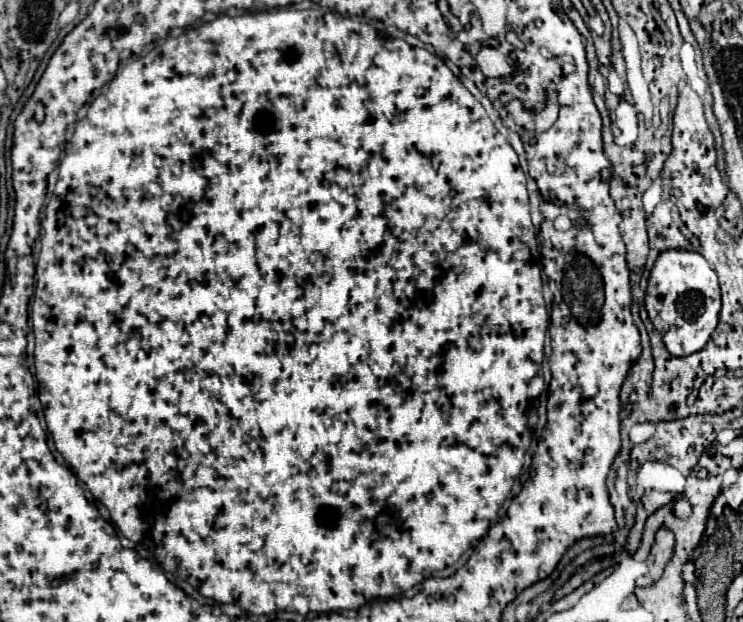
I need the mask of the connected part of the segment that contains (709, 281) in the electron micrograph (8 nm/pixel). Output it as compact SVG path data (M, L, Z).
M684 249L662 251L648 279L646 311L672 355L682 357L700 351L718 323L720 287L716 271L700 253Z

